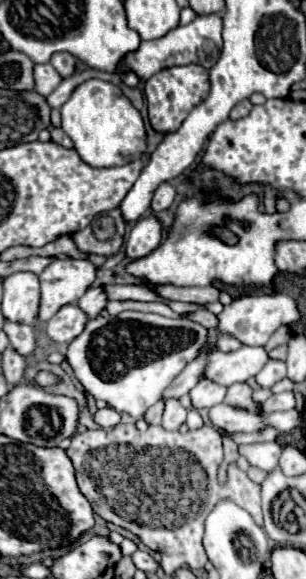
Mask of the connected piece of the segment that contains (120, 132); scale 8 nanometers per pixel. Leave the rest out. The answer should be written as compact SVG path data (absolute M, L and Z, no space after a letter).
M85 80L61 106L61 126L73 140L73 148L89 166L123 166L145 152L145 124L139 110L123 96L117 84L105 80Z

